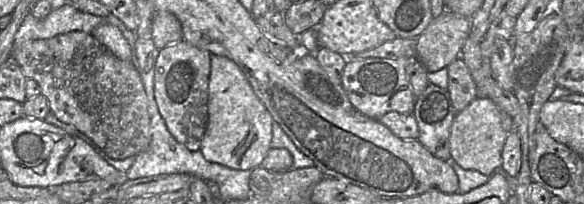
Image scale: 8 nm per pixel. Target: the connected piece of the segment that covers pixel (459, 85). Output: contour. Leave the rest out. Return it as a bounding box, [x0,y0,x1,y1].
[447,57,478,112]

